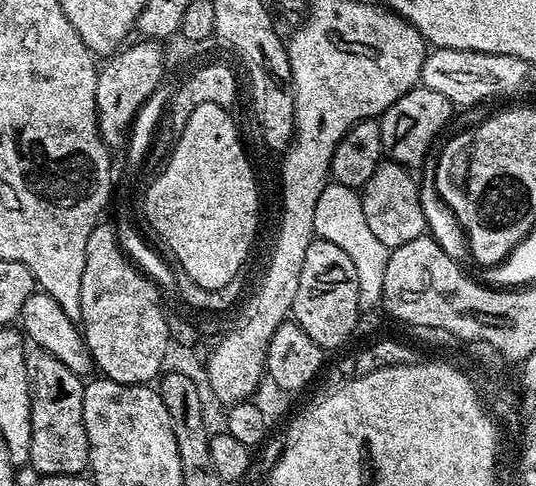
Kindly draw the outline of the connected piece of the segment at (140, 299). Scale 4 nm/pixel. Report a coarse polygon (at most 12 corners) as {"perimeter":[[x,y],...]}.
{"perimeter":[[96,223],[81,273],[94,366],[147,385],[169,338],[160,288]]}

